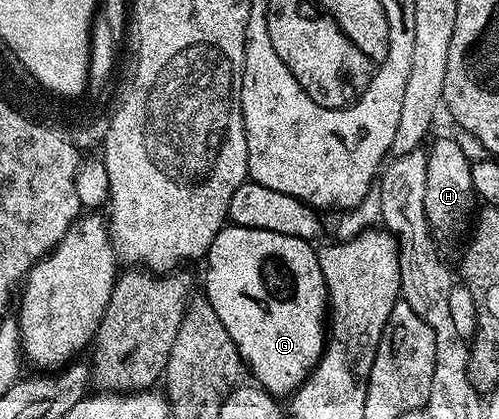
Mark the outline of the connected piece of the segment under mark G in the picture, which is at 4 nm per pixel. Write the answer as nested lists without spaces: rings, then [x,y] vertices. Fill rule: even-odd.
[[[227,224],[217,232],[207,250],[206,262],[205,297],[213,312],[217,312],[221,324],[225,324],[225,332],[233,336],[239,357],[249,367],[249,374],[251,370],[256,378],[252,379],[272,396],[294,394],[318,366],[325,349],[325,315],[329,310],[329,299],[316,247],[305,238]]]

